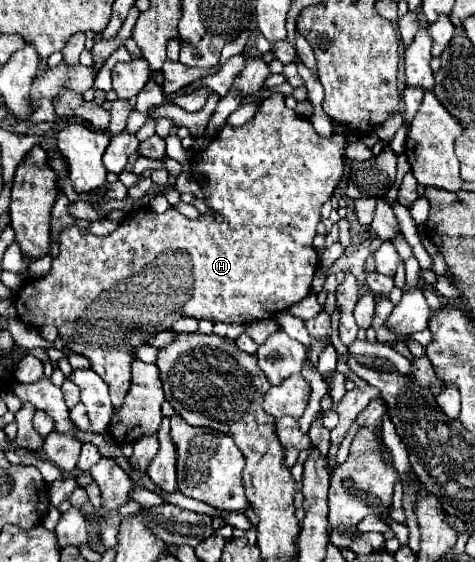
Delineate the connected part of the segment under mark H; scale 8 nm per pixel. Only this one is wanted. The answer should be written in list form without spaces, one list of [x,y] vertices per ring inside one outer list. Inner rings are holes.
[[[274,93],[272,97],[268,97],[266,101],[260,103],[256,115],[244,123],[242,127],[232,127],[232,125],[224,125],[220,129],[220,133],[212,139],[210,147],[206,151],[196,153],[192,163],[192,169],[196,175],[202,175],[208,181],[208,187],[202,189],[202,193],[206,195],[206,205],[216,211],[222,213],[224,221],[218,223],[212,215],[202,215],[196,221],[186,219],[182,213],[178,213],[176,209],[168,209],[166,213],[158,215],[152,209],[134,209],[130,211],[124,221],[120,221],[120,227],[106,235],[106,237],[96,237],[92,235],[88,229],[80,229],[80,227],[68,227],[60,233],[60,255],[52,261],[52,269],[46,277],[40,277],[36,281],[28,281],[22,291],[16,295],[16,311],[18,311],[18,319],[22,319],[24,323],[32,325],[32,327],[42,327],[42,325],[56,325],[60,335],[66,335],[66,347],[74,353],[86,355],[92,363],[92,369],[104,379],[104,383],[110,387],[110,397],[112,397],[112,405],[120,407],[128,389],[130,389],[130,363],[134,361],[134,349],[144,345],[152,335],[166,331],[172,327],[174,321],[182,319],[182,317],[194,317],[194,319],[208,319],[212,323],[252,323],[258,319],[272,319],[278,311],[286,311],[288,307],[292,307],[294,303],[302,301],[308,293],[310,293],[310,285],[312,285],[312,277],[316,273],[318,267],[318,253],[312,247],[312,239],[316,235],[316,225],[320,221],[320,209],[322,205],[330,199],[330,195],[334,193],[338,181],[344,175],[344,147],[346,147],[346,135],[344,133],[332,133],[330,137],[320,137],[312,123],[308,123],[310,119],[302,119],[300,115],[296,115],[292,109],[286,107],[284,103],[284,95]]]

